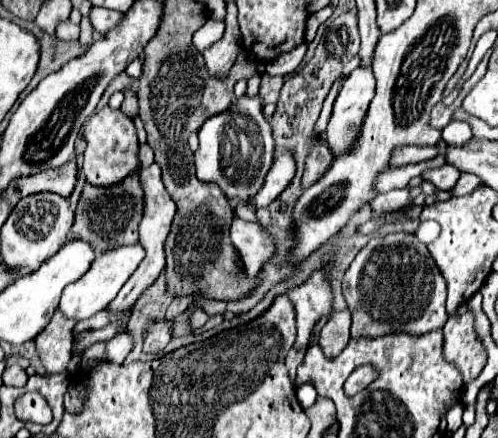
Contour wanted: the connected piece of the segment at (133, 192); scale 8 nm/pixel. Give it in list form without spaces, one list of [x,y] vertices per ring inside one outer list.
[[[139,169],[129,173],[123,181],[109,185],[109,187],[97,187],[97,185],[91,185],[89,181],[85,181],[85,187],[77,201],[75,223],[69,231],[69,241],[71,239],[85,241],[93,247],[93,251],[97,255],[125,247],[125,245],[137,245],[143,209],[145,209],[145,193],[143,193]]]

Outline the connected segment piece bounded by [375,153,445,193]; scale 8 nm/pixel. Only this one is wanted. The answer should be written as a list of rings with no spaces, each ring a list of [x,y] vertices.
[[[439,153],[433,161],[429,159],[429,161],[423,161],[423,163],[417,163],[417,165],[403,165],[403,167],[397,167],[397,169],[383,171],[377,177],[377,183],[375,183],[377,191],[385,193],[385,191],[391,191],[391,189],[397,189],[397,187],[407,187],[407,183],[413,177],[417,177],[417,175],[421,175],[421,173],[433,169],[433,167],[443,167],[445,165],[445,157],[443,155],[445,153]]]

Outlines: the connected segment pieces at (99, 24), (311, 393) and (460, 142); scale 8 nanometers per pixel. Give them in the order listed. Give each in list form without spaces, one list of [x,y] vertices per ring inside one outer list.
[[[93,7],[89,19],[91,19],[91,25],[95,27],[95,31],[109,33],[115,25],[121,23],[123,17],[125,17],[125,13],[111,11],[111,9],[103,9],[103,7]]]
[[[303,383],[301,387],[297,387],[297,399],[299,401],[313,401],[317,397],[317,391],[313,387],[313,383]]]
[[[451,121],[443,129],[443,139],[448,145],[463,146],[471,140],[471,127],[467,121]]]

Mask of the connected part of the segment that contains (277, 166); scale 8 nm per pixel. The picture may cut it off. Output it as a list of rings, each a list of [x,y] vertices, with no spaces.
[[[287,151],[277,153],[277,157],[273,159],[273,165],[271,165],[267,177],[265,177],[263,187],[259,189],[259,193],[255,193],[251,197],[249,203],[253,207],[269,205],[289,185],[293,175],[295,175],[295,161],[293,161],[291,153],[287,153]]]

